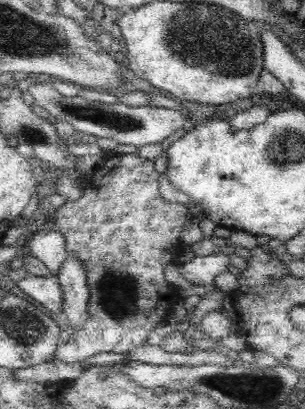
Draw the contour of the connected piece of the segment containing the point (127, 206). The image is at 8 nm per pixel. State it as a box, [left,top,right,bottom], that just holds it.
[52,153,190,363]

